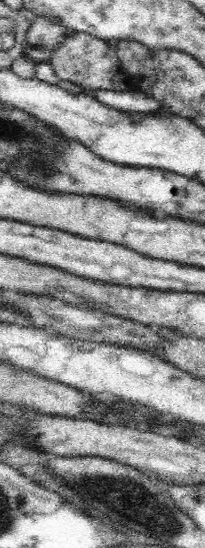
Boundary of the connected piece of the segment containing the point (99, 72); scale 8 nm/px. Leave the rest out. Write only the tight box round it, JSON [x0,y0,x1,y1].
[46,30,138,91]

